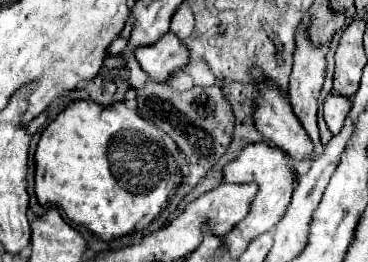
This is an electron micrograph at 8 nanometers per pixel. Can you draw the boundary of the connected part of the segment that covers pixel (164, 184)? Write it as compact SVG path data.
M79 100L79 102L69 102L67 108L63 112L59 112L51 124L43 130L41 140L37 144L35 150L35 194L41 206L61 206L63 212L67 214L67 218L79 226L85 226L89 232L93 232L95 236L99 236L103 242L109 242L113 238L137 232L147 228L163 210L169 194L175 188L175 174L177 174L177 162L173 158L173 154L163 146L163 142L159 142L159 134L157 128L153 124L149 124L147 120L143 120L135 110L129 110L123 102L111 104L111 106L99 106L95 102L87 102L87 100Z

